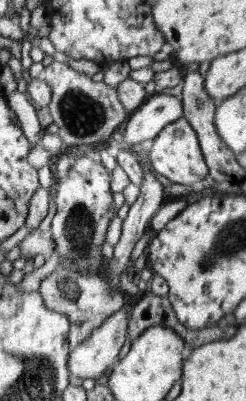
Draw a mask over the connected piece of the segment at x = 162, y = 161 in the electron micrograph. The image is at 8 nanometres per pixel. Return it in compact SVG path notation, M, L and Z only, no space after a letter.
M183 116L162 128L148 146L151 166L158 174L166 176L172 183L190 187L194 182L203 181L209 173L196 131Z

